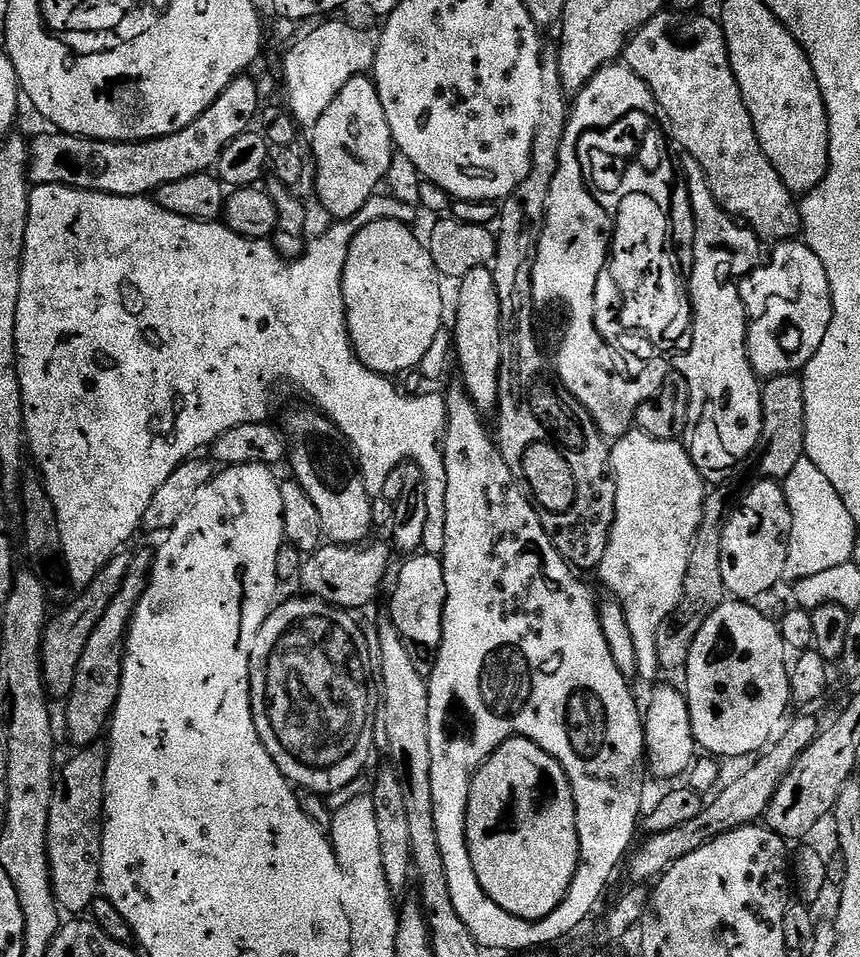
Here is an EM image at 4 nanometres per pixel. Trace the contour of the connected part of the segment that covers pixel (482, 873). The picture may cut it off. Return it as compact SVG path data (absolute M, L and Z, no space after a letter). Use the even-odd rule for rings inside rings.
M511 736L499 744L472 777L464 837L468 843L468 857L474 866L474 878L478 878L478 886L482 886L495 904L502 906L506 914L523 920L546 918L546 914L555 910L568 893L580 861L576 807L564 767L534 742L521 736Z

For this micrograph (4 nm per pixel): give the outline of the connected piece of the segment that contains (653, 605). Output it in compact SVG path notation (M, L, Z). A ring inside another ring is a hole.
M629 430L628 433L621 436L619 440L611 445L610 476L614 481L614 507L610 512L610 527L606 533L604 554L600 557L598 575L600 575L601 582L616 595L613 596L615 603L620 605L621 610L626 616L626 626L630 628L630 638L633 639L634 650L636 651L636 672L639 675L652 676L655 672L658 672L656 662L656 635L658 634L658 626L662 626L662 622L673 615L676 611L676 605L681 601L683 578L687 568L689 549L697 534L697 529L701 523L702 511L706 506L706 499L704 500L705 481L700 473L696 471L696 467L693 466L683 443L677 442L675 439L659 440L658 438L650 438L645 432L639 430Z

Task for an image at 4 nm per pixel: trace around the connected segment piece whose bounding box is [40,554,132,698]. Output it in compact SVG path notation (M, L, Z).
M126 554L113 556L112 561L82 589L80 596L65 612L51 617L44 625L44 641L40 643L40 662L44 676L44 686L49 697L67 697L74 684L74 674L78 670L78 658L82 658L82 650L86 650L86 642L90 642L90 634L94 634L94 626L102 622L102 614L106 614L106 606L114 602L114 594L120 592L120 586L128 568L132 565L132 556Z

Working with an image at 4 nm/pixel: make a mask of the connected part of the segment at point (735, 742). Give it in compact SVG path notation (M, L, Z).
M720 602L704 619L684 663L682 691L688 704L688 718L692 738L709 757L746 755L751 757L765 747L764 742L773 737L780 715L790 705L786 660L780 657L782 641L775 619L767 620L758 609L748 602Z

